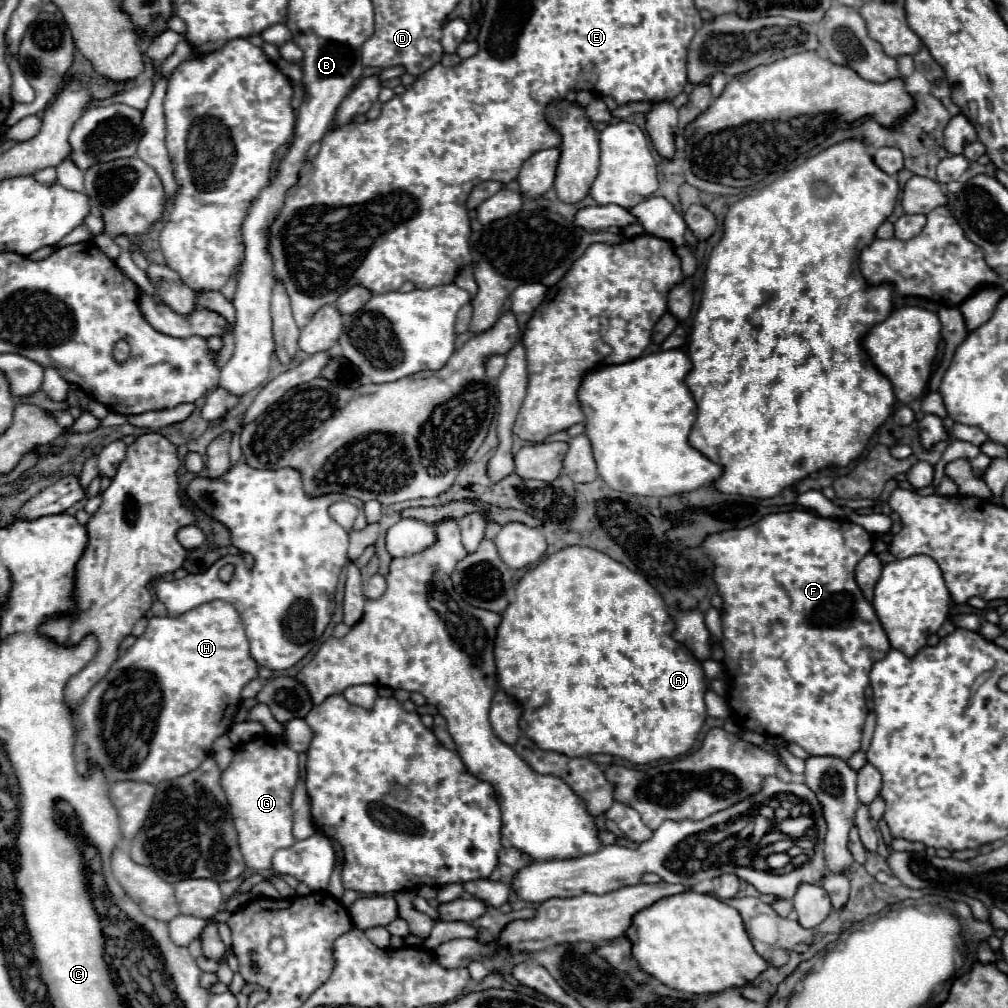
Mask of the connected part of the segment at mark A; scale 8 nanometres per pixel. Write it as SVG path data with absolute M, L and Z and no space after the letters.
M569 546L551 554L549 558L539 562L537 568L529 570L519 580L515 588L515 598L503 614L495 644L497 644L495 660L497 660L499 684L505 692L509 692L513 698L517 698L523 704L523 716L519 726L539 748L561 752L565 756L611 754L611 756L629 760L631 764L651 764L657 760L673 760L681 754L687 754L693 748L697 734L707 718L703 698L709 684L707 684L701 660L697 660L681 642L673 638L673 620L665 608L661 594L655 592L655 588L641 574L631 572L629 568L625 568L625 564L613 560L611 556L599 550Z

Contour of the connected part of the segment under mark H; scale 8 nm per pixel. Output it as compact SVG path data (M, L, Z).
M221 600L201 604L193 608L191 612L177 616L177 618L151 618L145 632L135 640L135 644L113 664L113 668L107 672L107 676L91 688L87 698L83 700L83 708L75 714L75 760L77 760L77 772L81 776L89 776L91 766L99 766L105 774L107 782L119 782L119 780L135 780L135 782L147 782L147 784L159 784L163 780L179 778L187 772L193 772L199 768L199 764L211 754L211 746L215 738L225 734L239 710L241 704L241 690L247 682L257 678L257 662L249 654L249 642L241 624L241 618L237 616L237 610L231 604L225 604Z

